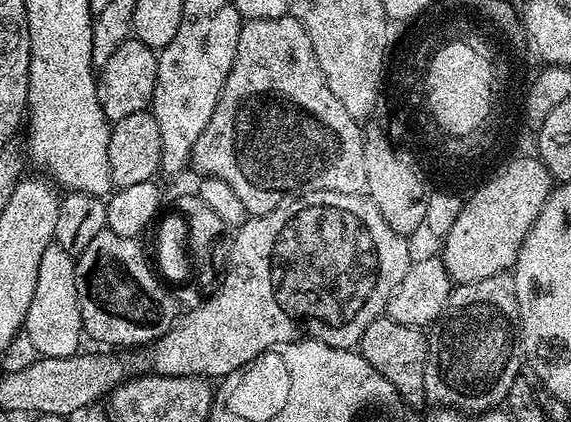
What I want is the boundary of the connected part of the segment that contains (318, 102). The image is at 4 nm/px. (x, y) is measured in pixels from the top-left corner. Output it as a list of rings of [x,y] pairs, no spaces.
[[[292,16],[283,18],[272,18],[271,20],[249,20],[242,25],[239,32],[239,44],[235,48],[235,60],[231,64],[231,72],[227,76],[227,80],[223,84],[223,90],[219,96],[219,100],[215,104],[215,112],[211,112],[211,120],[207,124],[207,128],[203,128],[203,136],[199,136],[199,140],[193,149],[193,157],[191,159],[192,169],[198,170],[198,175],[218,178],[219,180],[227,180],[227,184],[231,184],[231,189],[239,196],[239,200],[243,200],[243,208],[247,208],[247,212],[251,216],[258,214],[266,214],[275,208],[279,208],[287,200],[301,197],[303,194],[311,192],[319,192],[320,190],[330,190],[331,192],[347,192],[348,194],[360,194],[367,187],[367,168],[365,167],[365,136],[362,127],[359,125],[358,119],[351,116],[351,112],[347,112],[347,108],[343,108],[343,104],[339,104],[339,96],[335,96],[335,92],[331,92],[331,88],[327,88],[327,80],[323,76],[323,68],[319,68],[319,60],[315,60],[315,52],[311,48],[311,40],[307,36],[307,32],[303,28],[303,24],[299,24],[299,20]]]

